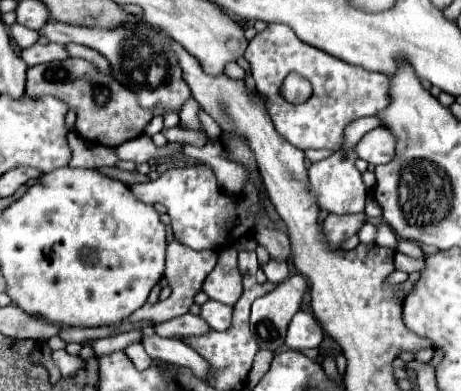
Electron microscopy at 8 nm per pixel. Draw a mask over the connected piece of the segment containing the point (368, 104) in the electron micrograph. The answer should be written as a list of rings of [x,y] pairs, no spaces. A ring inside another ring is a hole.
[[[272,23],[272,25],[268,25],[266,31],[256,33],[256,37],[250,41],[244,57],[252,67],[252,77],[256,81],[256,91],[264,97],[268,115],[270,115],[276,131],[280,135],[284,135],[298,149],[330,149],[330,151],[342,149],[344,147],[344,129],[352,121],[356,121],[360,117],[376,115],[382,109],[386,109],[390,105],[390,101],[392,101],[392,97],[390,97],[390,77],[386,77],[382,73],[370,73],[370,71],[364,71],[360,67],[348,65],[348,63],[344,63],[344,61],[340,61],[340,59],[312,47],[312,45],[300,41],[290,27],[280,25],[280,23]],[[290,73],[298,73],[300,77],[308,79],[312,83],[312,89],[314,89],[312,97],[308,101],[300,103],[300,105],[288,103],[280,93],[282,81]]]

